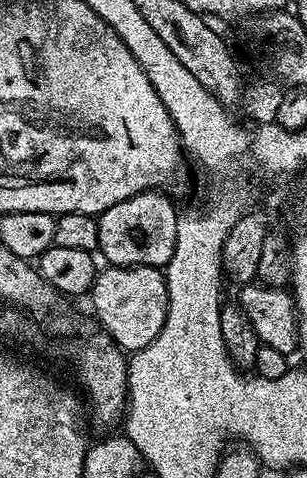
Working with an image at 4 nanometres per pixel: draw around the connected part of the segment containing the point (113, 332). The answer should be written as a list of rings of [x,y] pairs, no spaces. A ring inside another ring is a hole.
[[[105,265],[94,280],[91,298],[92,310],[108,333],[105,335],[125,352],[146,348],[146,344],[150,344],[150,340],[162,332],[168,307],[163,269],[154,266]]]

